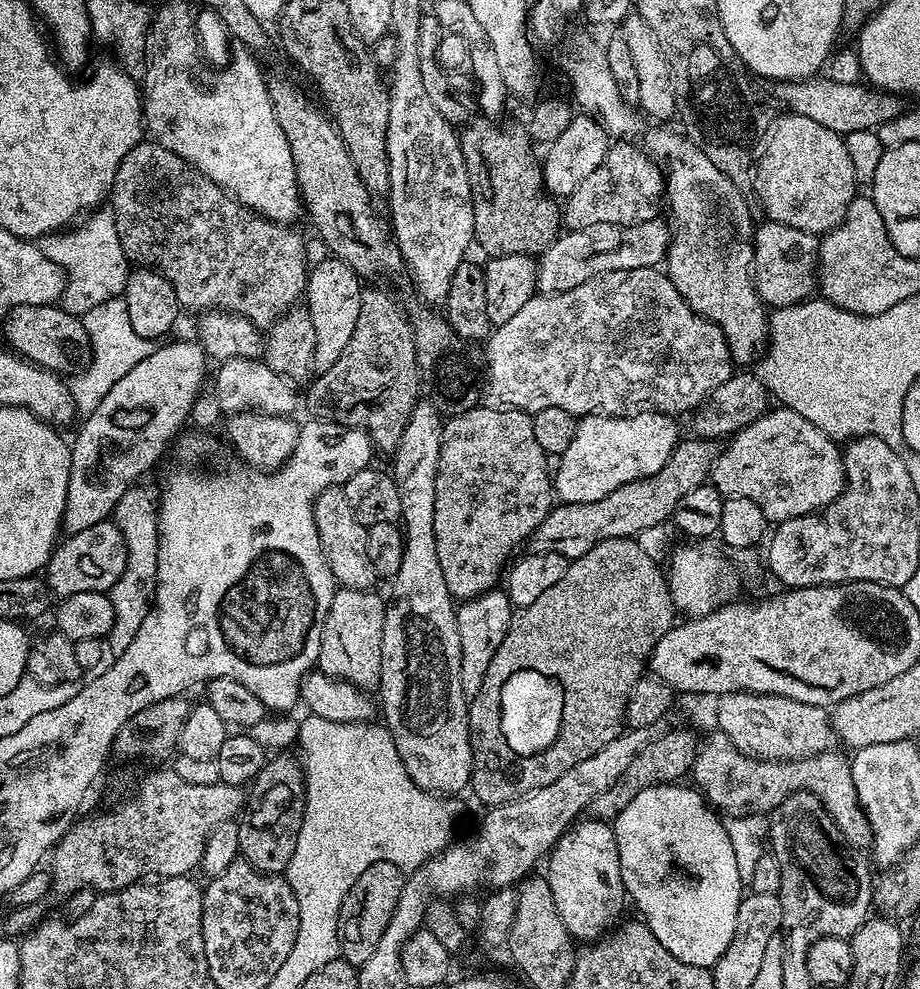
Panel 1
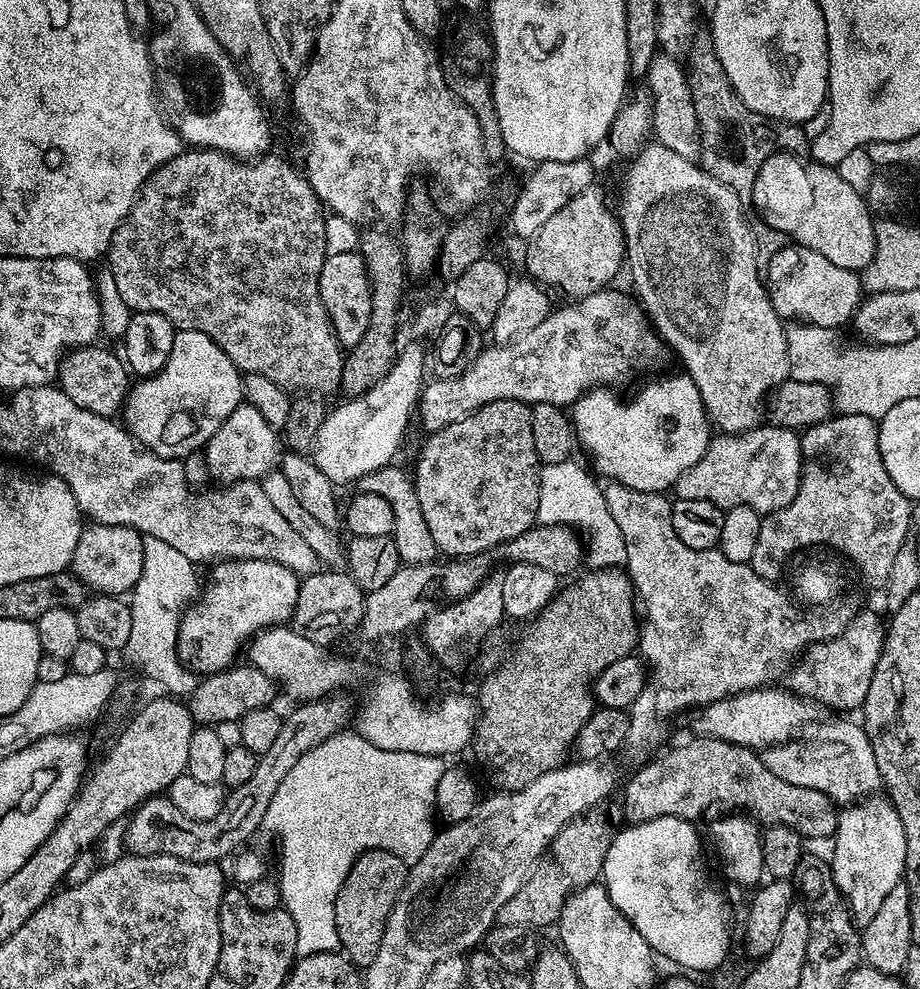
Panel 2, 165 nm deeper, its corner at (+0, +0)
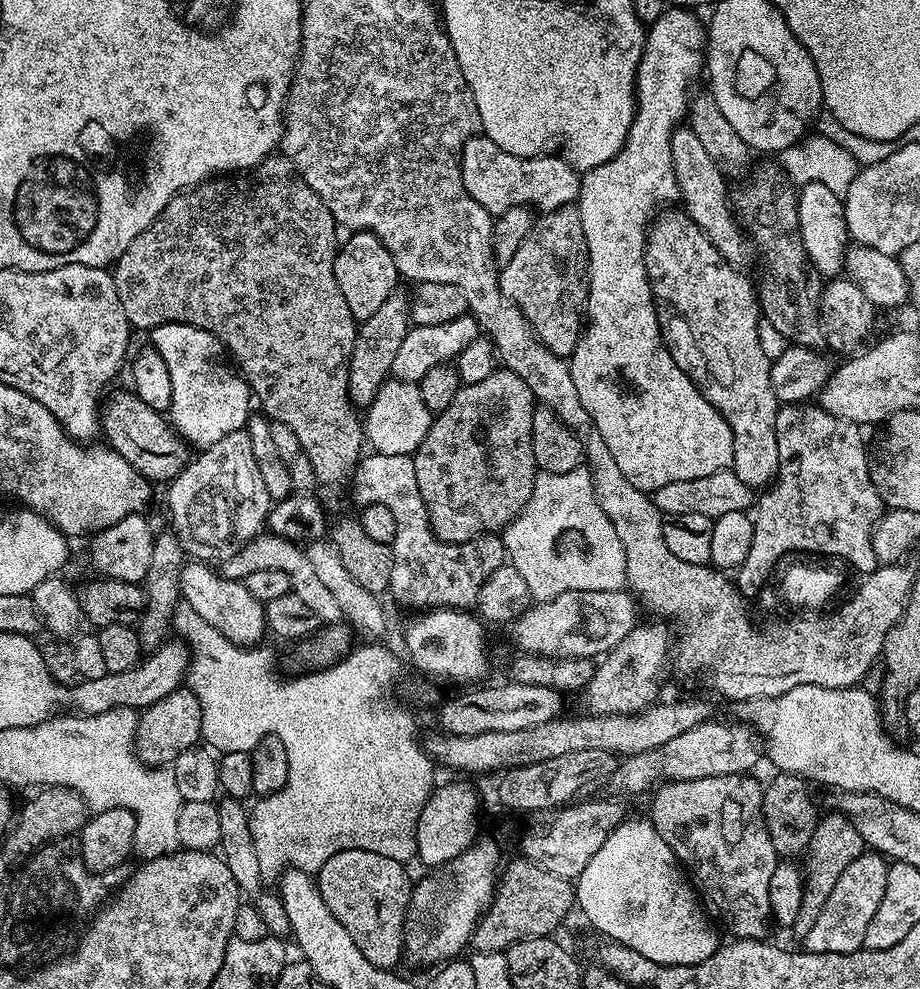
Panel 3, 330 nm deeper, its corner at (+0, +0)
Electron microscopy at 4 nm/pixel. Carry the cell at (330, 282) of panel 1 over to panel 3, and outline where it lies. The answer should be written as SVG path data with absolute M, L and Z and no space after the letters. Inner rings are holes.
M353 231L348 241L341 243L336 249L334 258L334 278L338 278L338 290L342 290L342 298L346 298L346 306L350 306L350 314L357 322L364 321L381 306L392 292L397 291L398 273L394 266L394 258L390 258L390 250L382 246L382 242L373 232Z

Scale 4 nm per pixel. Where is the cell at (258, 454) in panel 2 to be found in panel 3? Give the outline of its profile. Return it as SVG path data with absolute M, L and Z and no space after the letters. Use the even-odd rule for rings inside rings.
M241 430L226 434L226 438L218 438L210 447L203 449L197 458L189 459L188 465L182 469L174 479L167 485L168 488L168 512L172 515L171 531L176 533L177 540L184 549L185 557L191 558L196 562L223 562L232 557L238 550L242 550L251 540L261 535L268 519L268 509L272 507L273 501L270 494L266 494L266 482L262 482L262 473L258 470L258 462L254 462L254 450L250 447L250 438L247 431Z

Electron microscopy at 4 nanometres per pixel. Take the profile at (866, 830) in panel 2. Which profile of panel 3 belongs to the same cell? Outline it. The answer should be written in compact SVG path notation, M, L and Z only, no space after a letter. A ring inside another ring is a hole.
M868 850L854 858L846 870L842 870L842 878L834 882L834 890L830 890L830 898L826 898L826 906L822 906L818 922L814 922L814 926L802 938L803 951L847 956L849 952L864 948L866 926L870 926L870 918L874 918L874 910L878 910L878 902L882 902L888 865L885 857Z

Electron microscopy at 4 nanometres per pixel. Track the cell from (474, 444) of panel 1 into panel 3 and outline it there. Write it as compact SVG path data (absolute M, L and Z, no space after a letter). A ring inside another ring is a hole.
M497 370L490 374L490 378L482 378L482 382L461 386L458 394L454 394L454 402L450 402L446 410L435 413L429 433L418 446L412 461L432 533L439 540L461 544L483 532L499 533L526 506L538 475L534 450L530 446L533 407L530 386L526 386L518 374Z

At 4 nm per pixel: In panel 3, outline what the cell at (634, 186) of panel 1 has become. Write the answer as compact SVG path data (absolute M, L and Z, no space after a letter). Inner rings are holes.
M579 207L555 208L553 212L543 213L533 223L530 234L518 246L514 258L499 269L500 293L520 309L530 322L536 336L551 352L565 358L571 357L578 343L578 333L582 328L582 313L588 298L588 243L582 234L582 214Z

